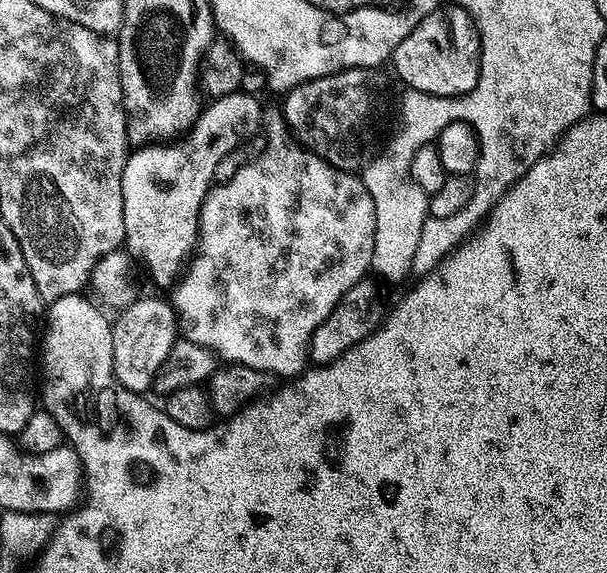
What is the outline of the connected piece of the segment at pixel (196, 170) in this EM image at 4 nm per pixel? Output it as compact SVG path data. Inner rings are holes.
M241 93L236 95L224 95L221 99L212 100L212 102L208 104L210 107L206 106L204 110L202 110L201 114L197 116L197 119L184 137L166 143L159 142L152 145L141 145L136 149L130 150L129 160L125 163L123 177L121 178L121 184L123 185L123 225L125 226L124 246L127 248L130 256L132 256L140 266L142 263L142 265L153 274L153 279L159 286L166 287L166 289L172 288L174 284L178 282L182 272L186 270L187 264L194 258L195 252L199 247L199 236L201 234L201 210L205 204L205 199L208 198L210 190L214 186L215 180L213 174L219 165L219 161L223 161L223 157L227 157L231 152L245 145L241 143L247 142L260 127L262 130L263 119L261 123L261 115L257 112L257 102L258 100L256 98L246 97Z

